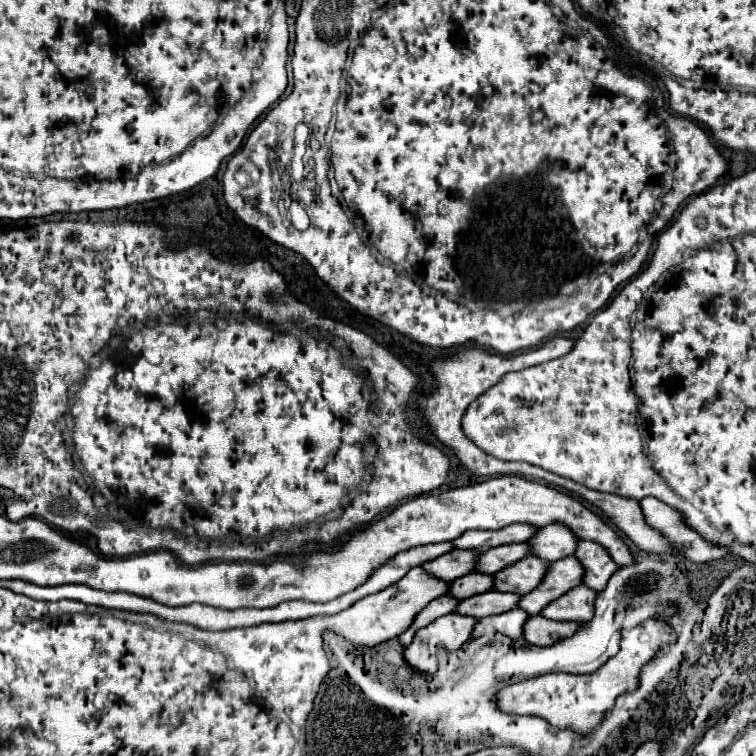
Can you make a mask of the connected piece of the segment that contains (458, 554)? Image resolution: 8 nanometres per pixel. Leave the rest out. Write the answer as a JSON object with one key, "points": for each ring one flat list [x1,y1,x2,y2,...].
{"points":[[454,549,446,555,440,555,438,559,424,563,424,569,432,575,436,575,438,579,444,581,452,581,458,577,464,577,472,571,476,571,476,559,480,557,480,551,472,551,472,549]]}

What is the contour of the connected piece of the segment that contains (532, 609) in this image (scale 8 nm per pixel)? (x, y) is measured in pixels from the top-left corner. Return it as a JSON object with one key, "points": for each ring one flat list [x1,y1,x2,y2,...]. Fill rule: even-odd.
{"points":[[574,555,564,557,556,563,550,563,550,569,544,581,534,591,530,591,528,595,522,595,520,609,528,611,530,615,536,615,554,599,558,599,560,595,566,595,568,589,574,589,582,583,584,583,584,569,580,567,580,561]]}

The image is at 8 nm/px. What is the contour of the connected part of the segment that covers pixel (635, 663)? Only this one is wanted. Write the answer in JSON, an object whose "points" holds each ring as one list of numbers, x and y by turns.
{"points":[[648,619,632,629,622,631,622,643,618,655,608,659,598,671,588,675,568,675,568,673,550,673,542,677,534,677,528,681,520,681,504,687,498,693,498,707,506,713,516,715,536,715,552,723,554,727,570,727,580,735,588,735,604,717,606,711,612,709,614,699,630,689,636,689,640,669,646,661,650,661,662,643,672,643,676,639,674,631,664,621]]}

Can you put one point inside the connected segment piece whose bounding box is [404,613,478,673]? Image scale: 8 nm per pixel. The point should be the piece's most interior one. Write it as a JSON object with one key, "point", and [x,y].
{"point":[451,632]}

